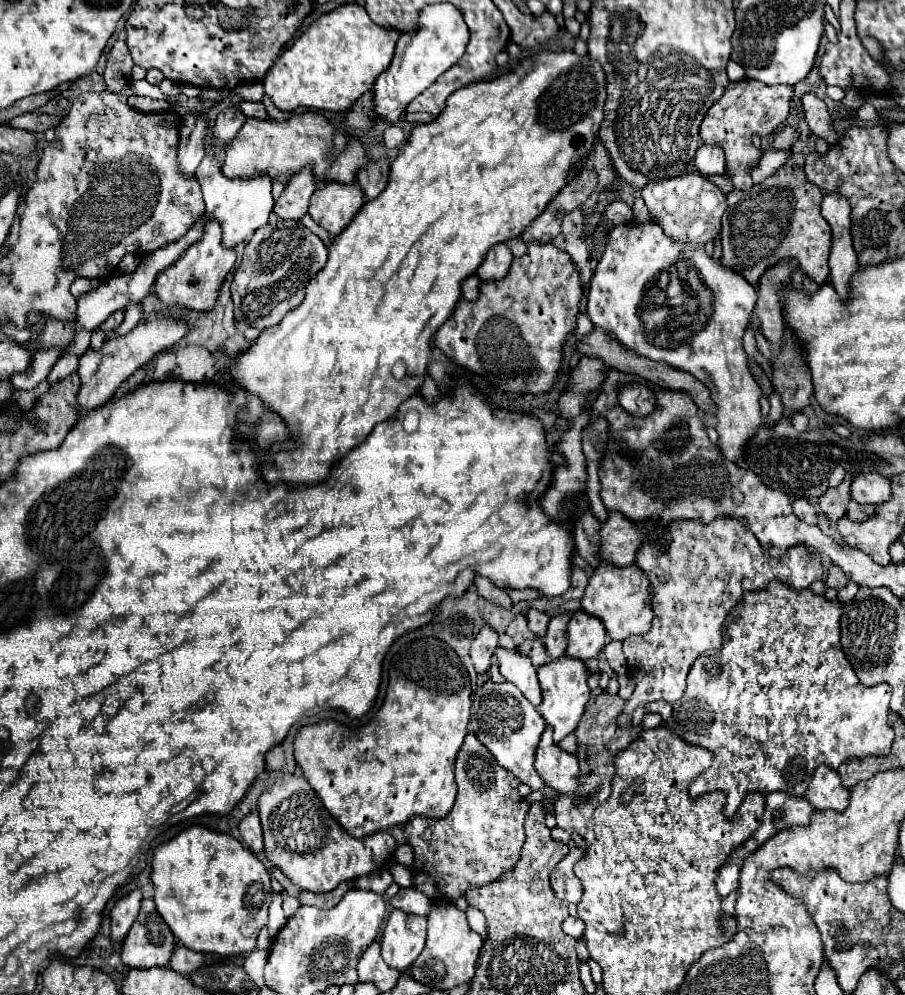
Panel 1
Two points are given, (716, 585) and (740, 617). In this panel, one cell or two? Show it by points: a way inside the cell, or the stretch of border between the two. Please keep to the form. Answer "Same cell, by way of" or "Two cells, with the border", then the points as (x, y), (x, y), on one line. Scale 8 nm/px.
Two cells, with the border (718, 650), (721, 648), (723, 641), (722, 625), (729, 612), (732, 612), (733, 608), (741, 604), (746, 593), (758, 592), (766, 586)

